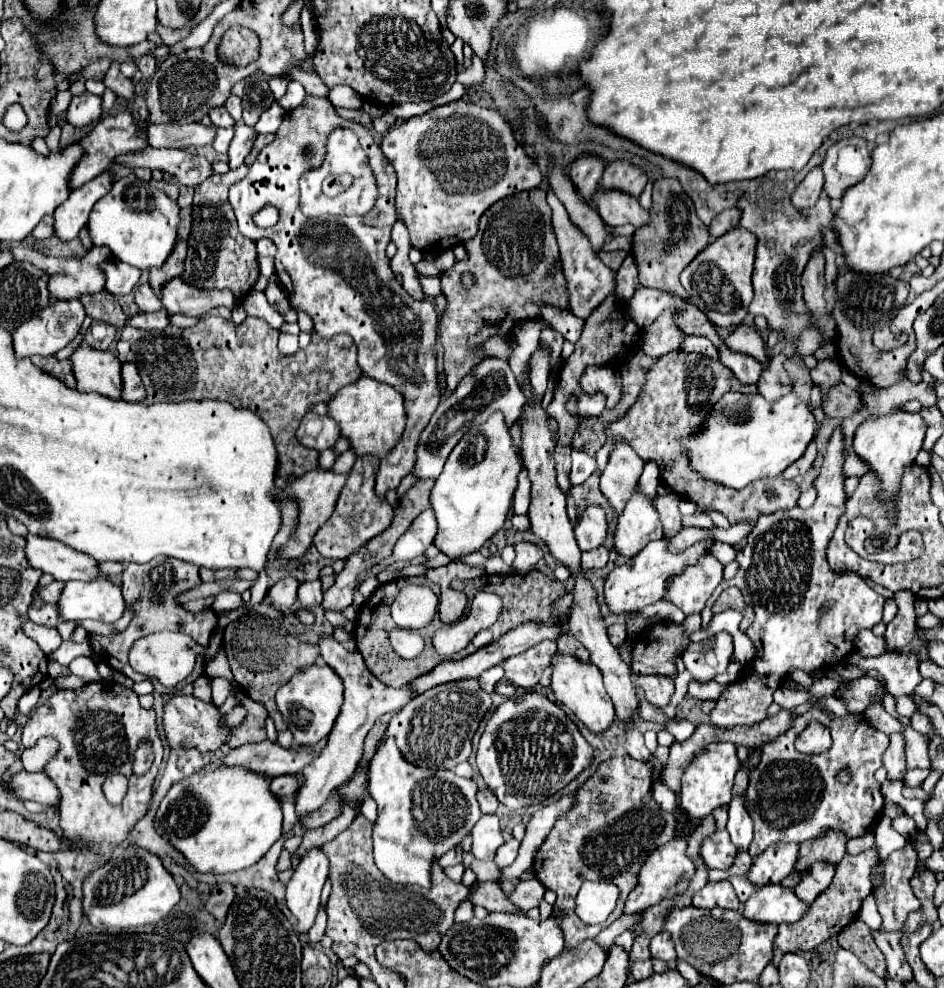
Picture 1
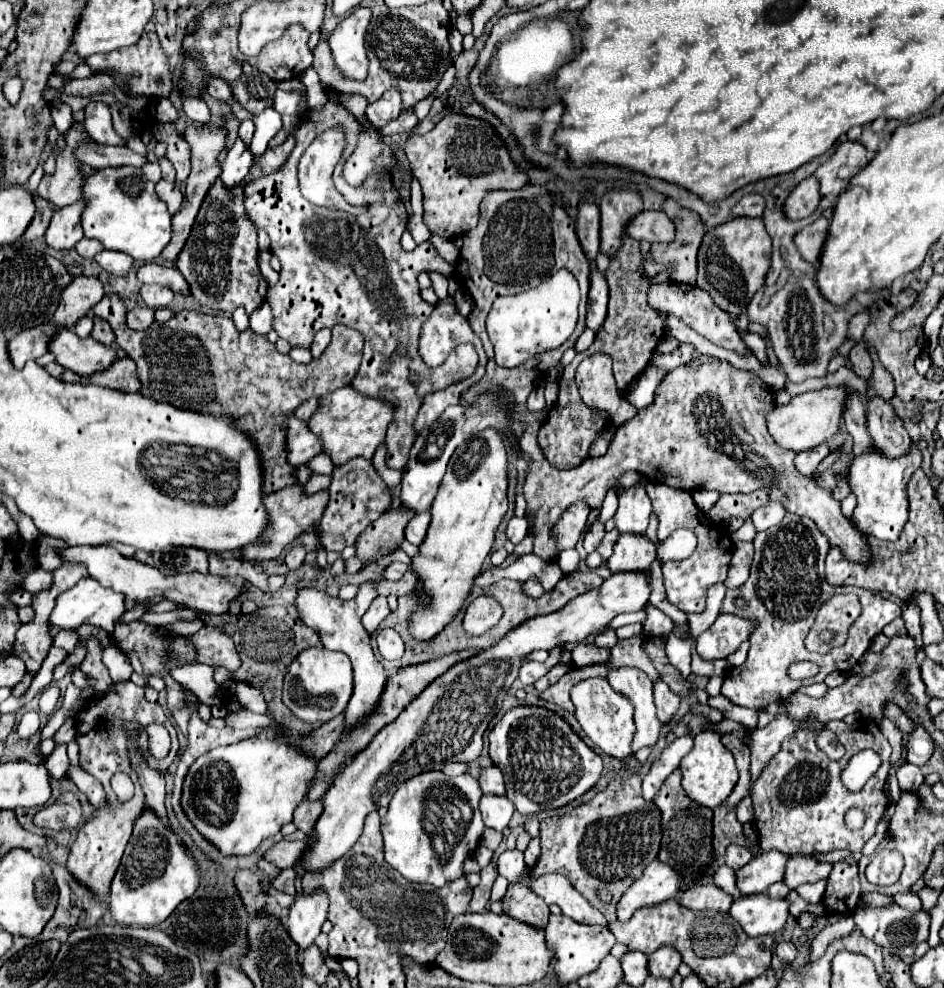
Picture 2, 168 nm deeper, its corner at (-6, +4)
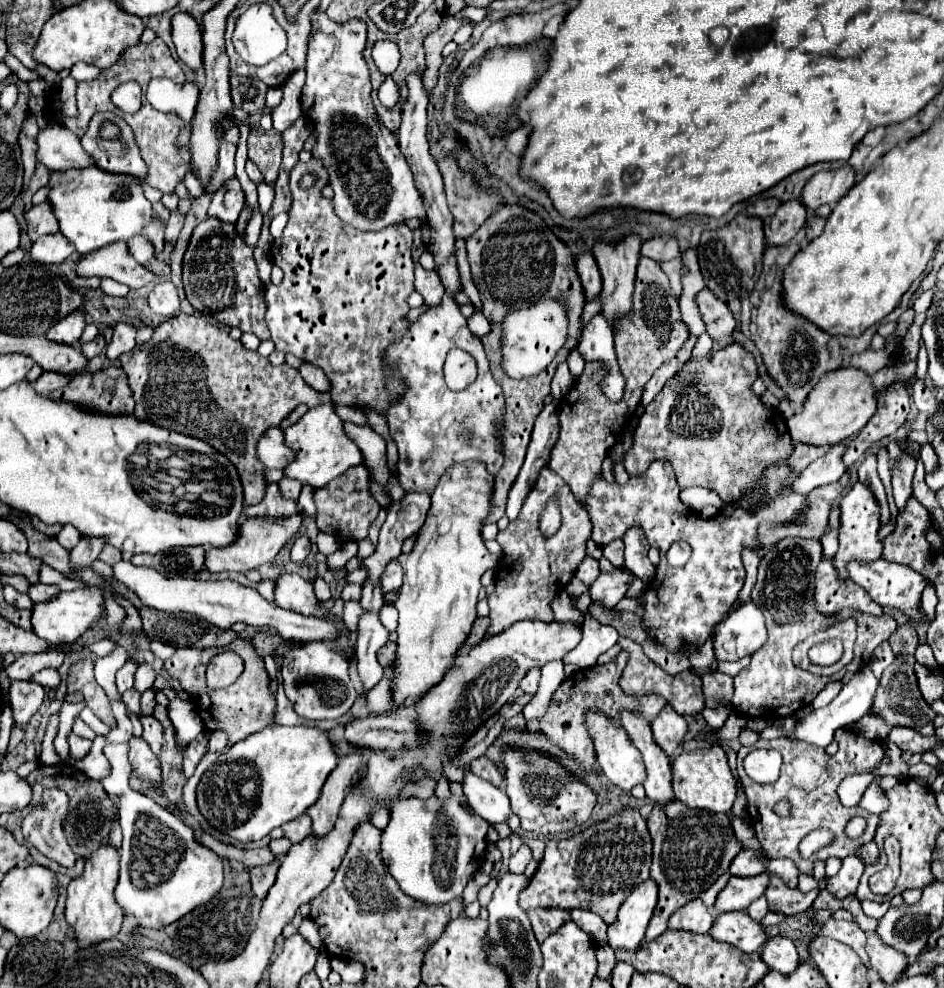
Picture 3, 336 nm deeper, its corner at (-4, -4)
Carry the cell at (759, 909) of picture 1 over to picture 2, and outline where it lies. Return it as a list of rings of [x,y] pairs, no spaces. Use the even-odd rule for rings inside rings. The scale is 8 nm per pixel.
[[[759,893],[757,897],[737,899],[731,905],[729,915],[751,937],[777,933],[789,919],[789,901],[771,899],[767,893]]]

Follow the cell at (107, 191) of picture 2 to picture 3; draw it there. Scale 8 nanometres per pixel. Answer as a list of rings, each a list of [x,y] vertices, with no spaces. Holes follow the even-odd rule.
[[[91,165],[85,169],[67,169],[49,173],[47,201],[59,223],[59,231],[85,255],[93,249],[105,247],[115,241],[127,241],[133,235],[149,235],[155,253],[163,249],[165,227],[153,217],[151,203],[143,195],[141,181],[129,175],[113,175]]]

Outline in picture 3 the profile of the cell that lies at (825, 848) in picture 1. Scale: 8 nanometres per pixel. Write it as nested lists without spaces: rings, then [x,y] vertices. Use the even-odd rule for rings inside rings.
[[[771,877],[765,897],[769,903],[769,911],[773,913],[781,913],[781,915],[797,915],[807,911],[819,891],[811,891],[811,893],[801,893],[799,889],[789,889],[781,877]]]

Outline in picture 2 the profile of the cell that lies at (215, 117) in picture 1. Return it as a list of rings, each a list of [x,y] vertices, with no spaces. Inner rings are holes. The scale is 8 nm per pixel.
[[[213,79],[213,81],[211,81],[211,85],[209,85],[209,95],[215,97],[217,101],[221,101],[221,103],[229,103],[229,101],[233,99],[233,93],[231,93],[229,85],[227,85],[225,81],[221,81],[221,79]]]

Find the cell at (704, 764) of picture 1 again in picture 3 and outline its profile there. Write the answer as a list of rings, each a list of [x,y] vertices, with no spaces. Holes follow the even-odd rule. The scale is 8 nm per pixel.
[[[715,743],[711,749],[699,749],[699,751],[681,751],[673,759],[673,791],[681,803],[693,809],[707,809],[717,813],[727,813],[737,795],[735,779],[731,775],[731,769],[727,765],[727,755],[719,743]]]

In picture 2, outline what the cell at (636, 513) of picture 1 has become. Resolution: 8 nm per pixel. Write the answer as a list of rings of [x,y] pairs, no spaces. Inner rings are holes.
[[[621,533],[615,543],[613,555],[609,557],[609,569],[613,573],[619,571],[645,571],[657,557],[655,543],[645,535],[637,537],[637,533]]]

